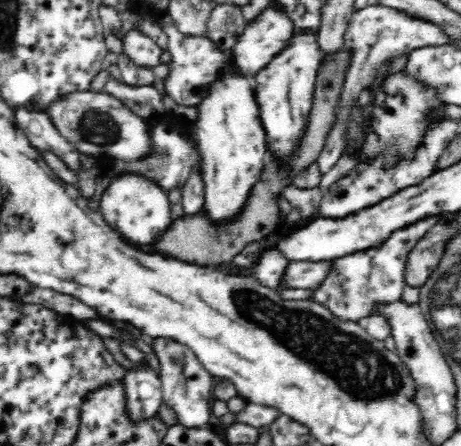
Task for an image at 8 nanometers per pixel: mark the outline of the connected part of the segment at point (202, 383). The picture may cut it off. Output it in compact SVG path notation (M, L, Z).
M153 338L152 347L159 359L158 374L161 380L163 402L176 413L176 423L186 429L208 427L213 414L211 407L215 400L213 387L216 384L216 377L199 363L196 354L184 344L168 338Z

